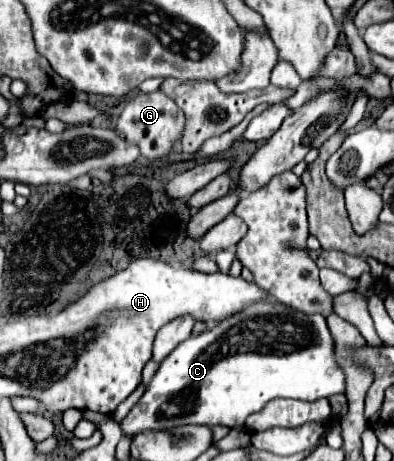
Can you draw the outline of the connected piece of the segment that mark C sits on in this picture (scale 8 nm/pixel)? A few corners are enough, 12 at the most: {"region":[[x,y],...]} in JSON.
{"region":[[252,302],[178,344],[122,436],[344,394],[324,316]]}

